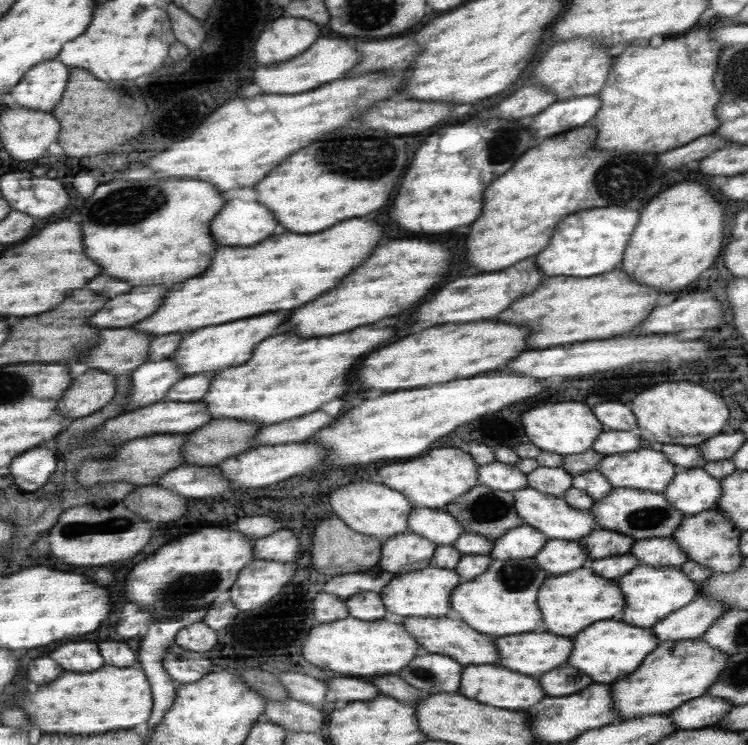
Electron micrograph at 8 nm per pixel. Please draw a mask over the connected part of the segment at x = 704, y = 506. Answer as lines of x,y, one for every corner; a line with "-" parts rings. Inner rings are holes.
703,467
682,470
674,475
666,500
686,515
715,508
722,498
722,479
710,476

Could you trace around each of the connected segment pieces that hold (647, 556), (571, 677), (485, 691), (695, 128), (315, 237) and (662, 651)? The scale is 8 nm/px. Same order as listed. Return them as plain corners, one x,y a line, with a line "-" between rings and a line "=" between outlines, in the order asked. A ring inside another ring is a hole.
671,536
638,540
632,544
630,554
636,556
642,564
658,567
679,567
688,561
686,552
676,544
676,540
=
572,666
556,668
554,672
548,672
546,676
540,678
540,684
542,684
542,688
546,688
548,696
568,696
574,692
580,692
590,682
592,680
588,676
580,674
=
494,664
466,666
466,672
462,672
462,694
470,696
472,700
482,700
482,704
490,704
490,706
506,708
506,710
530,708
544,698
544,692
538,680
534,680
532,676
512,672
502,666
494,666
=
710,28
688,32
686,36
668,38
662,46
628,46
624,52
620,52
610,67
609,78
606,86
602,87
598,96
602,100
602,108
590,121
590,126
598,132
598,138
594,139
594,148
598,150
620,150
626,154
642,152
646,154
662,154
670,148
684,146
698,136
714,132
720,122
714,116
714,106
720,100
720,94
716,92
712,84
712,76
716,72
716,60
718,60
718,46
712,46
708,42
=
346,220
318,234
284,232
250,248
218,246
206,276
196,276
180,286
174,286
164,296
156,312
138,322
134,330
162,336
174,332
192,332
206,326
218,326
266,312
300,308
318,298
318,294
334,288
352,268
356,268
378,246
382,226
370,220
=
701,638
670,640
668,644
660,644
658,652
654,652
654,656
650,656
650,660
646,660
646,664
638,668
638,672
632,672
628,676
628,684
626,680
616,680
612,684
616,720
628,720
646,714
668,714
670,710
688,703
690,699
706,694
710,690
710,684
726,670
728,657
728,654
712,648

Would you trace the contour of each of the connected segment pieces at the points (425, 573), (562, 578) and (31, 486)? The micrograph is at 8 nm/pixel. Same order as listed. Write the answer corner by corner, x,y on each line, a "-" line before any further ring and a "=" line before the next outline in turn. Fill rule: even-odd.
434,566
422,568
422,570
407,572
403,575
394,575
390,583
382,590
381,598
385,603
390,618
399,620
403,617
446,617
453,610
453,592
459,584
458,572
454,569
436,568
=
580,568
568,574
550,576
550,580
542,584
542,592
538,592
538,608
542,608
542,616
546,616
546,630
568,638
596,620
620,620
624,596
612,580
596,576
588,568
=
34,448
34,452
24,452
10,463
5,476
16,490
32,493
42,490
57,468
58,458
48,448

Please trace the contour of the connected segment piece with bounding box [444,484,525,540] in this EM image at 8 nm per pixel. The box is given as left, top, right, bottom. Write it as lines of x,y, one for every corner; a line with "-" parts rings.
480,484
472,487
470,492
466,492
464,496
457,498
454,504
450,503
444,510
452,514
462,524
462,528
466,528
466,532
478,532
480,536
486,536
492,540
502,536
510,528
525,524
522,517
518,516
517,509
514,508
514,494
512,492
494,490
494,488
480,486

